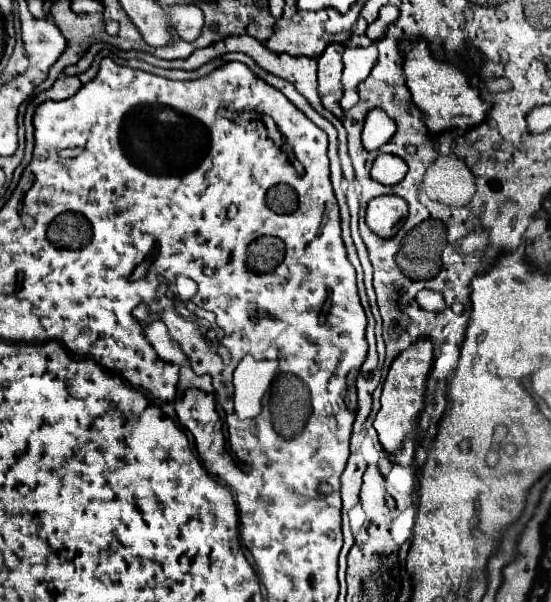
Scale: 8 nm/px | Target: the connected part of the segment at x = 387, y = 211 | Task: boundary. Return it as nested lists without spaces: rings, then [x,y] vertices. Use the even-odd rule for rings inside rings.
[[[376,197],[366,209],[366,225],[384,239],[390,239],[400,231],[402,217],[406,217],[406,203],[400,197]]]

